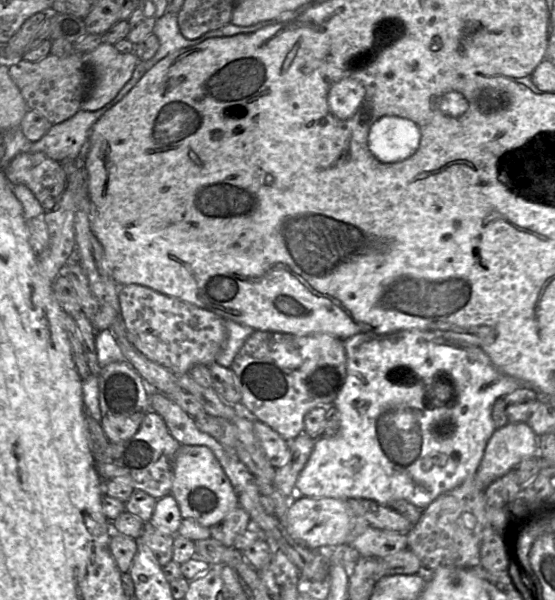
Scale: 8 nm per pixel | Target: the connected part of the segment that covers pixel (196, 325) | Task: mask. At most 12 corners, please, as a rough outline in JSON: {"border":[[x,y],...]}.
{"border":[[137,284],[119,305],[136,349],[175,375],[213,364],[225,319]]}

